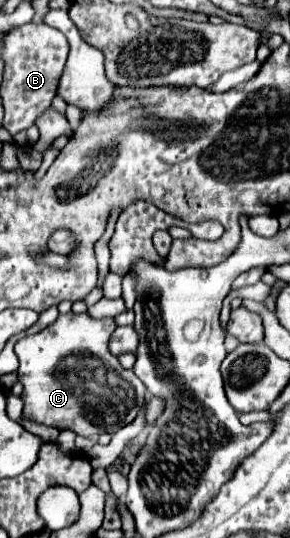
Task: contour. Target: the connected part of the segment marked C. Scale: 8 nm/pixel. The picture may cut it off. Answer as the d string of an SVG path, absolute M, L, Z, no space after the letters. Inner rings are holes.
M86 311L84 313L64 313L60 315L50 327L42 329L40 333L36 335L28 335L24 339L20 339L16 343L16 355L20 359L20 367L18 367L18 381L24 385L24 393L22 393L22 401L24 401L24 415L28 419L34 419L38 423L44 423L44 425L50 425L50 427L56 427L56 429L70 429L74 431L76 435L82 435L82 437L98 437L102 433L114 433L118 431L120 427L132 423L138 415L138 411L142 409L144 405L144 393L146 393L146 387L142 385L142 381L132 373L132 371L126 371L122 369L122 365L118 363L118 357L110 353L108 349L108 343L110 343L110 337L116 329L116 321L114 319L94 319L90 317ZM96 365L102 365L104 369L108 369L112 375L116 375L118 379L124 379L126 383L130 383L134 389L136 389L136 399L128 399L128 393L124 393L124 385L114 385L110 387L110 379L106 377L106 389L112 393L94 393L98 389L98 381L96 375L92 373L96 369Z

